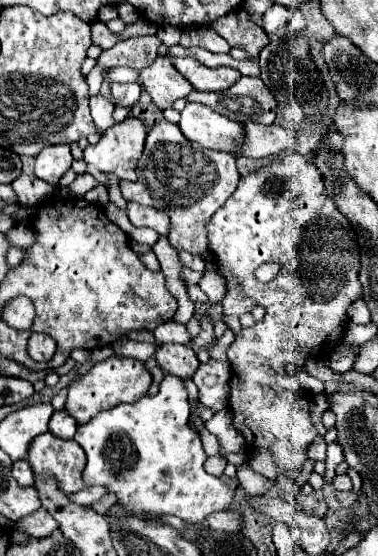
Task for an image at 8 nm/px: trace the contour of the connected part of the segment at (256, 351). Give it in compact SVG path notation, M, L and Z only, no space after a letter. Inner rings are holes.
M291 152L285 158L273 160L269 166L259 168L239 180L237 190L225 202L225 206L207 224L209 250L221 268L221 274L229 282L237 282L245 298L255 300L265 308L263 324L243 328L227 356L231 360L231 396L229 408L233 412L235 428L245 436L249 448L267 448L273 452L279 474L295 472L299 474L303 462L307 460L307 446L315 440L317 430L309 416L309 394L301 390L297 380L285 370L289 362L303 366L307 358L315 358L323 346L337 344L343 338L347 324L349 304L361 296L359 272L359 246L355 232L347 218L337 210L337 206L327 198L321 174L299 152ZM265 262L277 262L281 266L279 274L271 282L259 282L255 270Z

